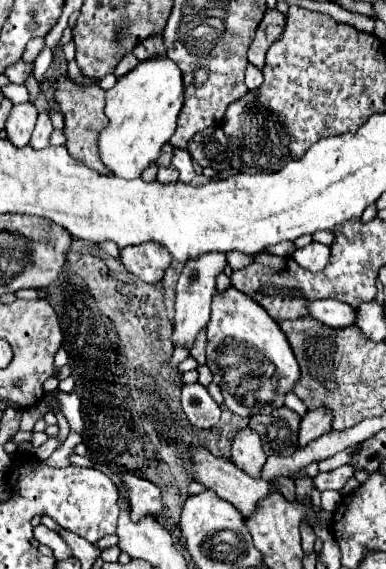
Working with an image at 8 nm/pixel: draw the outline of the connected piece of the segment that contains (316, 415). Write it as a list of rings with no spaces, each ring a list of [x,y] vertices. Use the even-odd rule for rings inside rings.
[[[315,408],[309,410],[303,418],[301,418],[301,430],[299,430],[299,446],[305,446],[307,442],[319,438],[321,434],[331,430],[331,420],[333,414],[329,412],[329,408]]]

